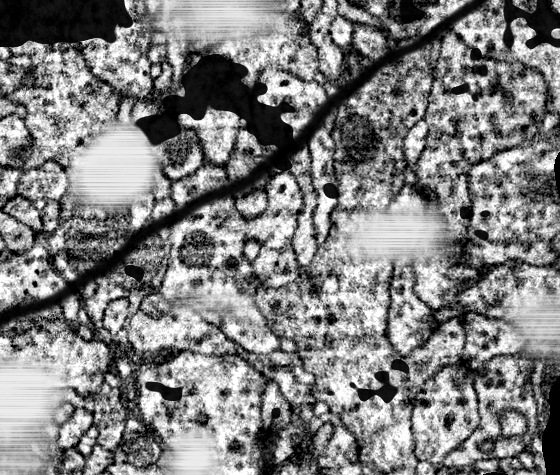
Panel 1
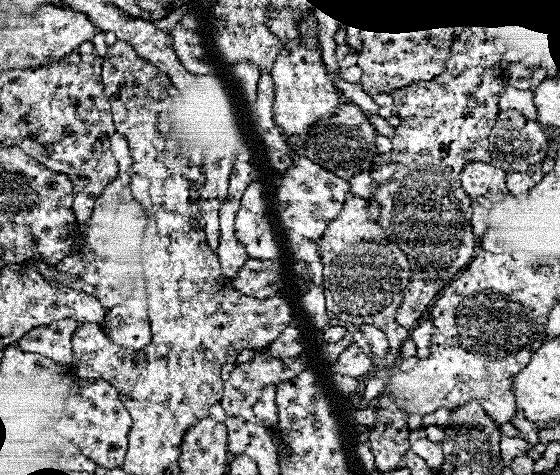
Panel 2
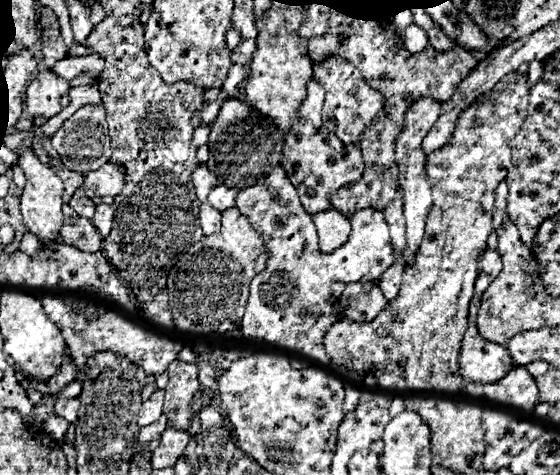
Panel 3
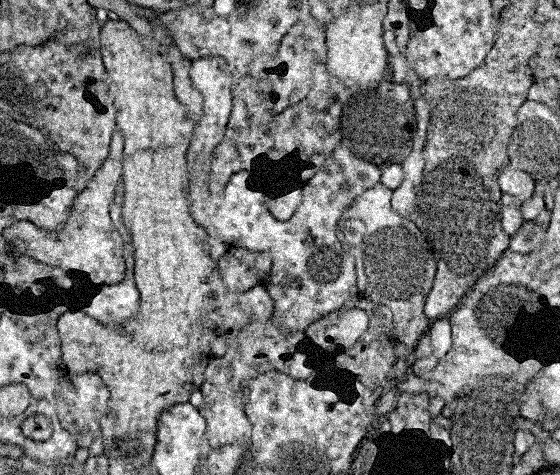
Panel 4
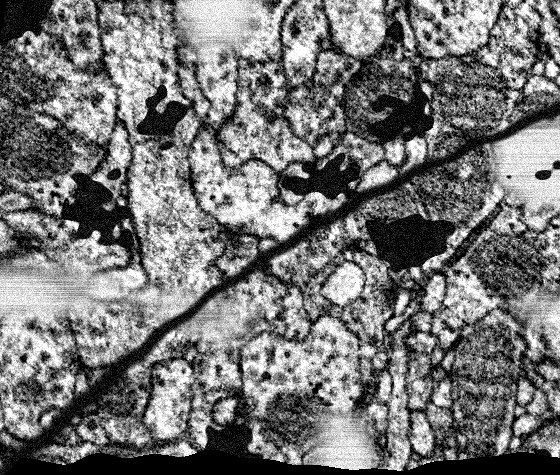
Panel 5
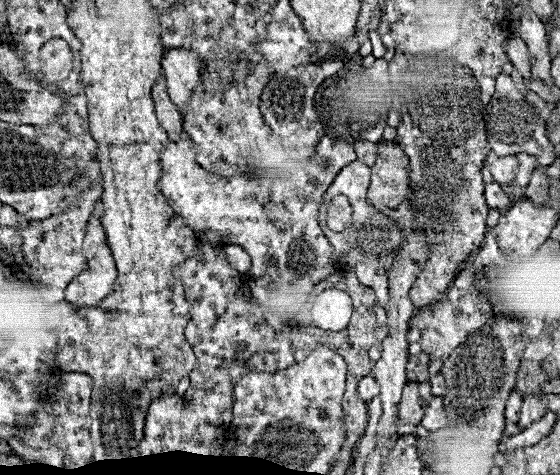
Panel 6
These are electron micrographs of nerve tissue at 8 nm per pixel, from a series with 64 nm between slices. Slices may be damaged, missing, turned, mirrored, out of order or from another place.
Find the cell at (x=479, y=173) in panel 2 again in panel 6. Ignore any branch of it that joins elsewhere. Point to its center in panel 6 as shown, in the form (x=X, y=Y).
(x=503, y=169)

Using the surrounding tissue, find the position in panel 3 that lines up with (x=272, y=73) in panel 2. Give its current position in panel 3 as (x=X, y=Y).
(x=310, y=73)

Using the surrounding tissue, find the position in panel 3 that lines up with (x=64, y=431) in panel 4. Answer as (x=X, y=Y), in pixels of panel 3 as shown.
(x=524, y=452)

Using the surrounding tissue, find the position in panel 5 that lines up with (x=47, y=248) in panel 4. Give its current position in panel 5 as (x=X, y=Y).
(x=53, y=234)

